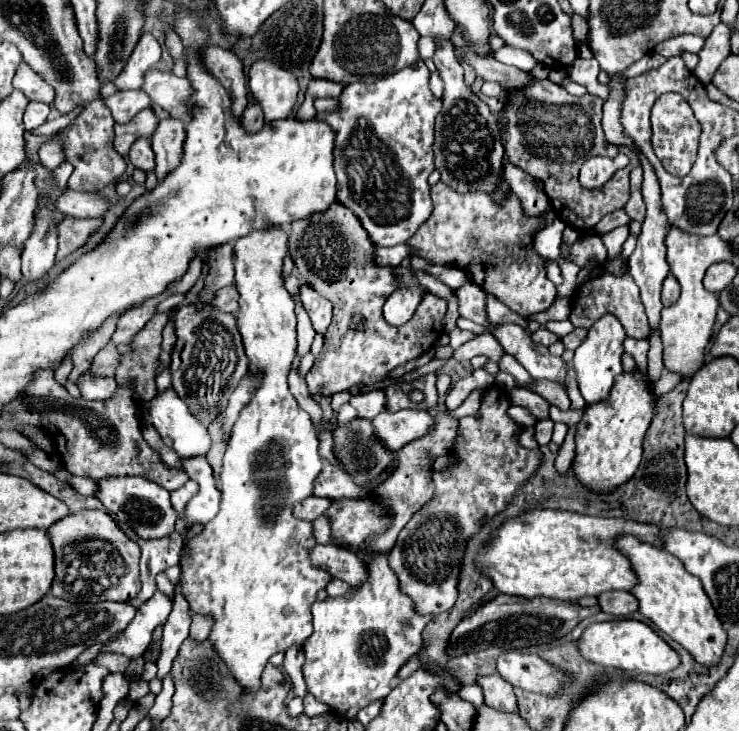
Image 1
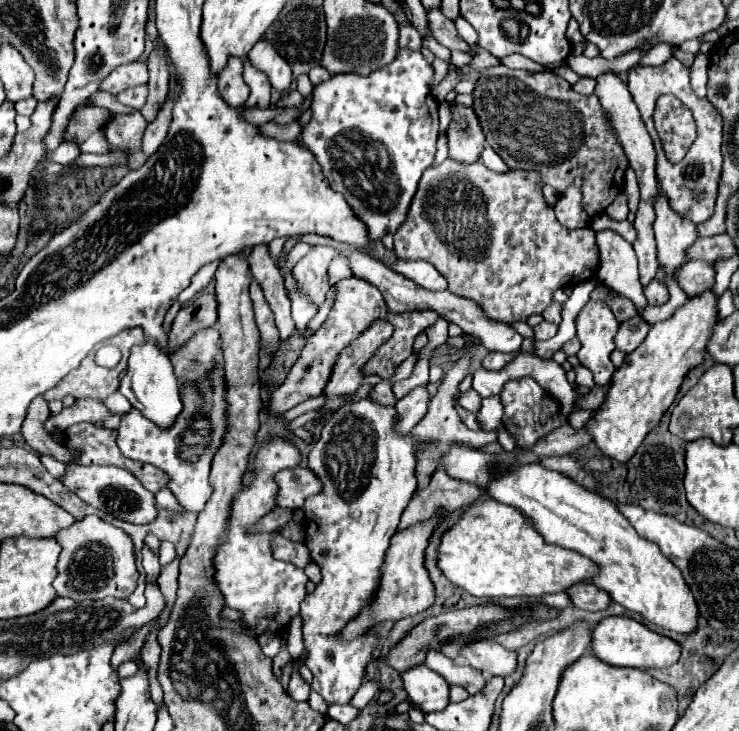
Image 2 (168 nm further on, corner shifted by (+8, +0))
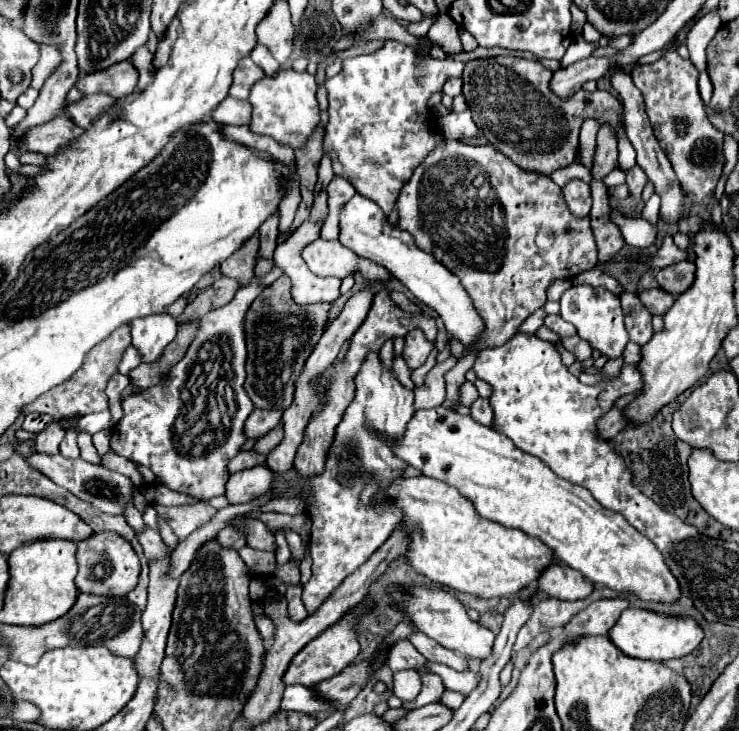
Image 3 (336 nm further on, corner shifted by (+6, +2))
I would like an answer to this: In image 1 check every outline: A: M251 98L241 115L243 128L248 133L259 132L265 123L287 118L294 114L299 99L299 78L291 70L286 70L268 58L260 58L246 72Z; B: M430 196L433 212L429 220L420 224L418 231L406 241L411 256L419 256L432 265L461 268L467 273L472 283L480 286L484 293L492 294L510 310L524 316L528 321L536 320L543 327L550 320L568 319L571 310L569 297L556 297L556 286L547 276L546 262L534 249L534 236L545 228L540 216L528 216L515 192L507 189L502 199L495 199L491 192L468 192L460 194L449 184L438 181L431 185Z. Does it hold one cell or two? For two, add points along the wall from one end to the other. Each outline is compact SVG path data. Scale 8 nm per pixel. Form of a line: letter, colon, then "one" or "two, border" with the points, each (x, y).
A: two, border (251, 98), (258, 103), (265, 122)
B: two, border (557, 297), (545, 310), (532, 313), (526, 318)

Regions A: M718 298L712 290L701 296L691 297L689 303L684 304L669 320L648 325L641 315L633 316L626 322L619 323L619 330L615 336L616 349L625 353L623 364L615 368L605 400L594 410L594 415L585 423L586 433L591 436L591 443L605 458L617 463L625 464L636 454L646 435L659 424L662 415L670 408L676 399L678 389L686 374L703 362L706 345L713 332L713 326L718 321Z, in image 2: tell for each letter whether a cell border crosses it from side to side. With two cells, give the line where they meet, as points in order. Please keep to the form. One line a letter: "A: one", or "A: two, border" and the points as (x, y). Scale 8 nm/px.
A: two, border (651, 325), (645, 338), (632, 351), (625, 354)

